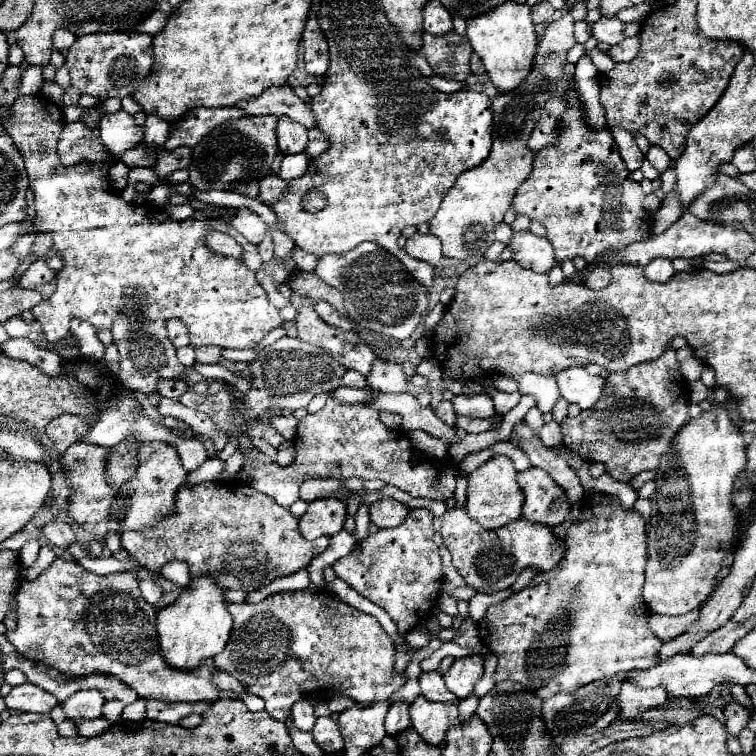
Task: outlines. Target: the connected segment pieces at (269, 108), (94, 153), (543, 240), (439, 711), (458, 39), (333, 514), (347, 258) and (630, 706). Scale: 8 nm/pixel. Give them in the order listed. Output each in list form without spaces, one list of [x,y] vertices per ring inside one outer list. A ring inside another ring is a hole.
[[[289,85],[269,87],[257,97],[249,97],[245,101],[235,103],[237,109],[247,115],[287,115],[293,121],[305,125],[307,129],[315,127],[315,117],[305,101],[301,101]]]
[[[85,121],[65,123],[65,137],[59,137],[57,153],[63,165],[77,165],[83,161],[111,161],[113,155],[105,149],[99,129],[89,127]]]
[[[513,231],[513,237],[507,247],[513,251],[513,259],[525,269],[549,273],[555,265],[553,245],[547,237],[533,235],[531,231]]]
[[[417,697],[411,703],[411,725],[429,745],[439,745],[445,739],[445,731],[453,725],[459,725],[457,703]]]
[[[457,31],[445,35],[423,33],[421,55],[425,55],[429,65],[435,69],[435,75],[455,81],[465,81],[471,75],[469,59],[473,49],[467,37],[461,37]]]
[[[317,499],[311,501],[307,513],[299,519],[299,531],[305,539],[313,541],[321,535],[335,535],[343,529],[347,517],[345,503],[339,499]]]
[[[361,243],[343,255],[325,255],[317,263],[317,275],[343,293],[349,317],[389,339],[407,339],[427,313],[429,291],[409,275],[403,263],[375,243]]]
[[[625,679],[621,693],[619,693],[619,719],[639,719],[643,711],[653,709],[657,705],[663,705],[667,701],[667,693],[665,687],[653,687],[653,689],[641,689],[639,685],[635,685],[633,681]]]

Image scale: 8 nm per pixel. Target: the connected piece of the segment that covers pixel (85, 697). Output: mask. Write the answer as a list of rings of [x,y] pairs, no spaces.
[[[79,691],[75,695],[71,695],[69,699],[65,699],[63,711],[67,715],[67,719],[93,719],[93,717],[101,717],[103,711],[103,695],[99,691]]]

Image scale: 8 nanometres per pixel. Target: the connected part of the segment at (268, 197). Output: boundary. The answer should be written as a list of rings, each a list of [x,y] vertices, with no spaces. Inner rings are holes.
[[[269,171],[259,181],[259,201],[265,203],[265,205],[271,205],[281,195],[281,189],[285,189],[285,181],[279,175]]]

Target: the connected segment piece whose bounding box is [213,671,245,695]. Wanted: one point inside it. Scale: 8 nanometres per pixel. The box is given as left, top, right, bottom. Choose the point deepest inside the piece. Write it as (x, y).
(225, 682)

